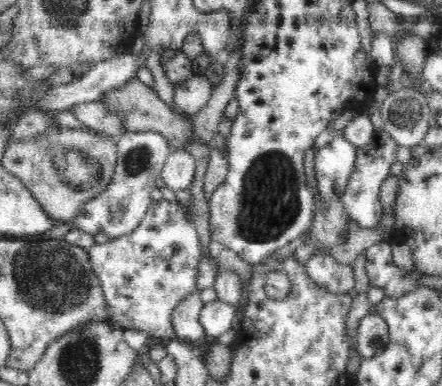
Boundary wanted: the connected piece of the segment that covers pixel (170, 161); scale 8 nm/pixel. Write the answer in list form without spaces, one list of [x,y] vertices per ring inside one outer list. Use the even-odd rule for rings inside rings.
[[[174,151],[167,158],[162,169],[161,178],[167,189],[179,191],[190,189],[195,177],[196,165],[193,155],[187,151]]]

